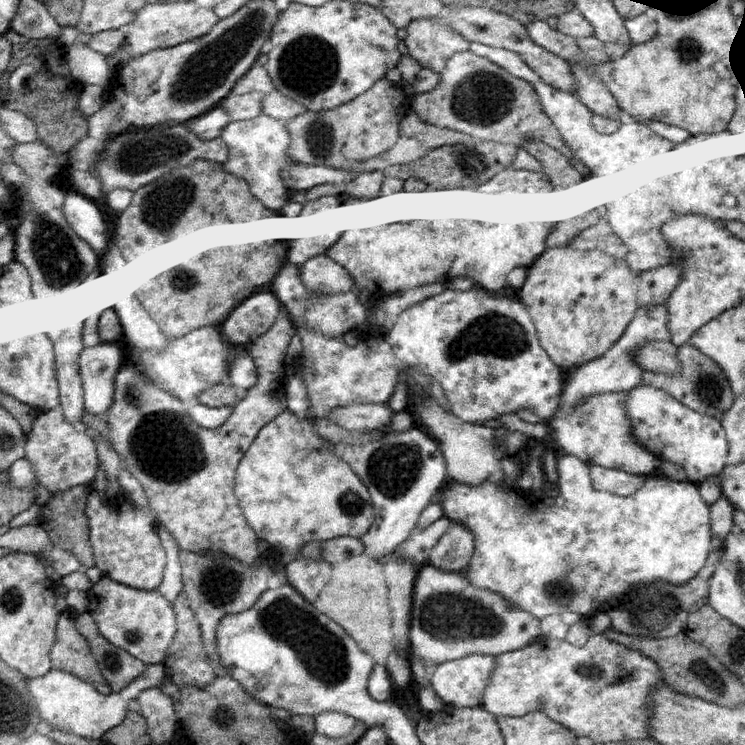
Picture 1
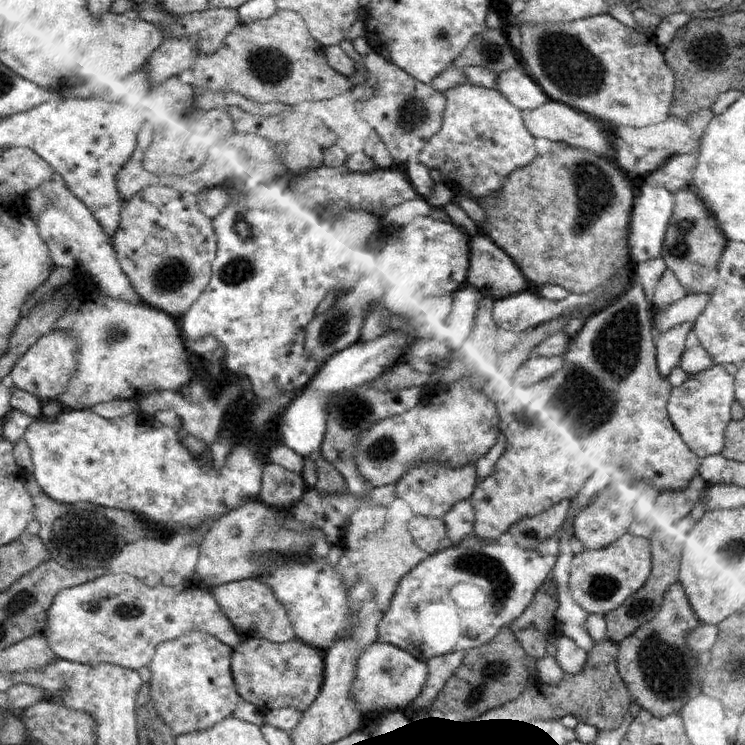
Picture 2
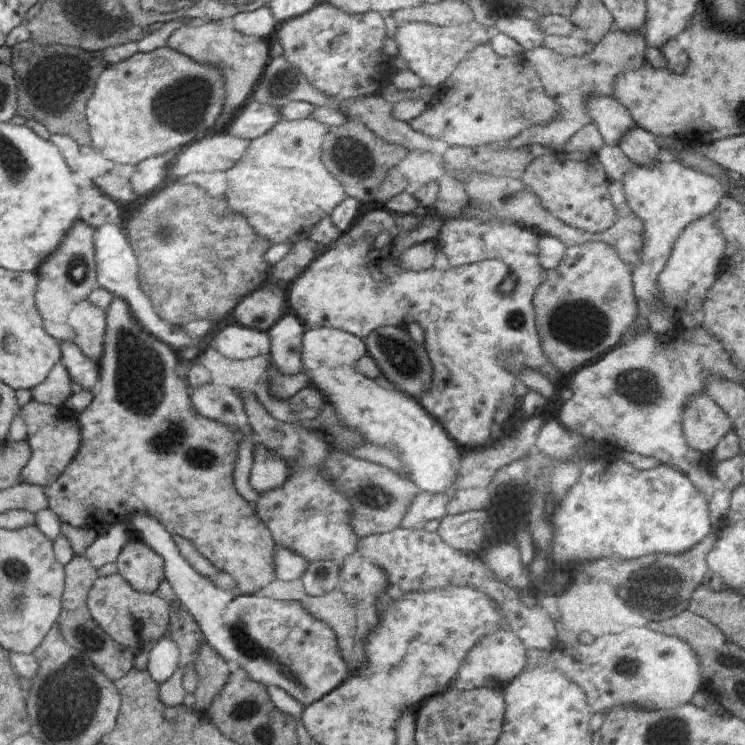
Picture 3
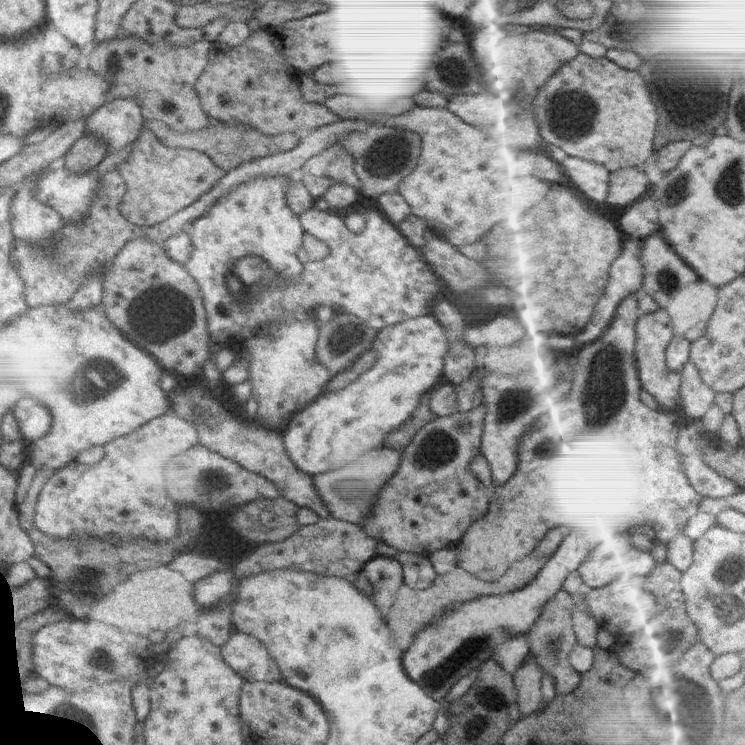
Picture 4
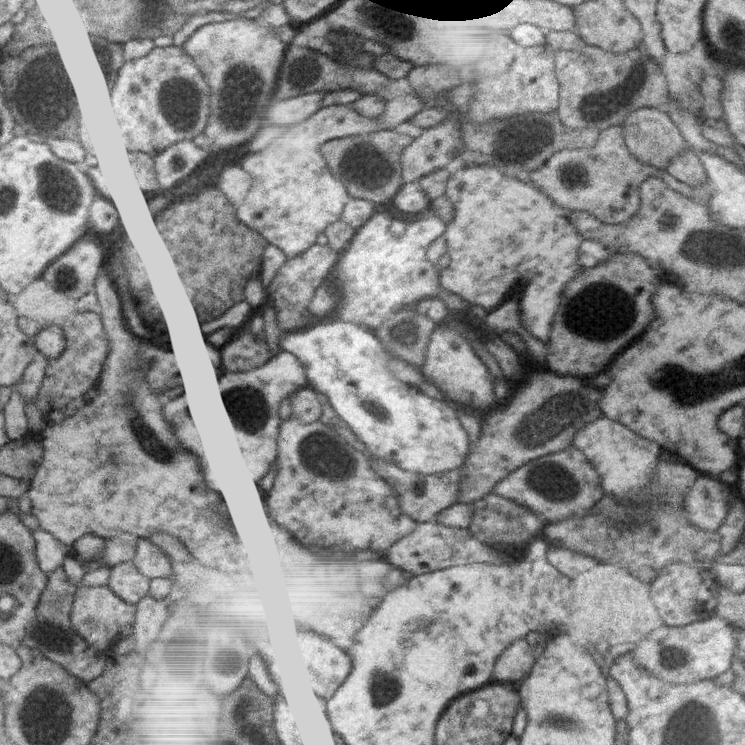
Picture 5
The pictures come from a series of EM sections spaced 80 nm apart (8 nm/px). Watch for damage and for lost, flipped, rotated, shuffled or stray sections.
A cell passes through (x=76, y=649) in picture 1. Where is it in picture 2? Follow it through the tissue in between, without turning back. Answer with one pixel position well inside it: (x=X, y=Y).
(x=660, y=675)

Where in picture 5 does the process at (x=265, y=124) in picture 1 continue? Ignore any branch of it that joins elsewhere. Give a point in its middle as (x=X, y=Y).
(x=293, y=198)

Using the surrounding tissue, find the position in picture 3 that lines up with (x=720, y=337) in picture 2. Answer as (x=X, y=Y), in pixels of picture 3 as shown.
(x=34, y=365)

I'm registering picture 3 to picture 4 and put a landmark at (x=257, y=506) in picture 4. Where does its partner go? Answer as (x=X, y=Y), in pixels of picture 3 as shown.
(x=485, y=513)

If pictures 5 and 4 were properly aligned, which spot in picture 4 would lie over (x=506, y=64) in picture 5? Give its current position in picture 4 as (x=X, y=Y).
(x=254, y=63)

